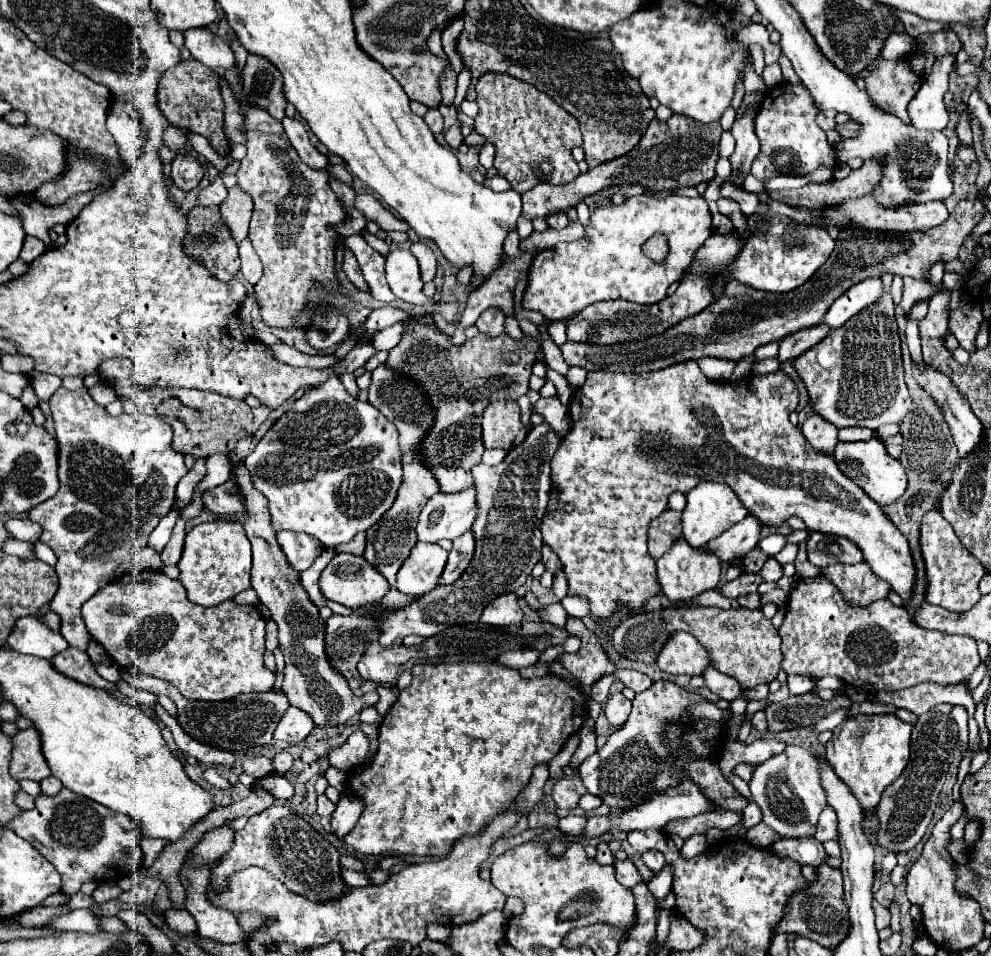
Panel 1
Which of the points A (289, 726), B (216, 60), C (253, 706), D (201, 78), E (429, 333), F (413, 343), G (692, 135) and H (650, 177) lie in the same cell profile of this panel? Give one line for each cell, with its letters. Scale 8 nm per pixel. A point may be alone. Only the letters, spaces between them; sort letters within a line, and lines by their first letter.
A
B
C
D
E F
G H

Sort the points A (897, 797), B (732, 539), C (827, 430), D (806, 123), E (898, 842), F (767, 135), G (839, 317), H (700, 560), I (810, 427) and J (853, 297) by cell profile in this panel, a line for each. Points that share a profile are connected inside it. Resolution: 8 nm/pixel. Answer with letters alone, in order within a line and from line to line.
A E
B
C I
D F
G J
H

